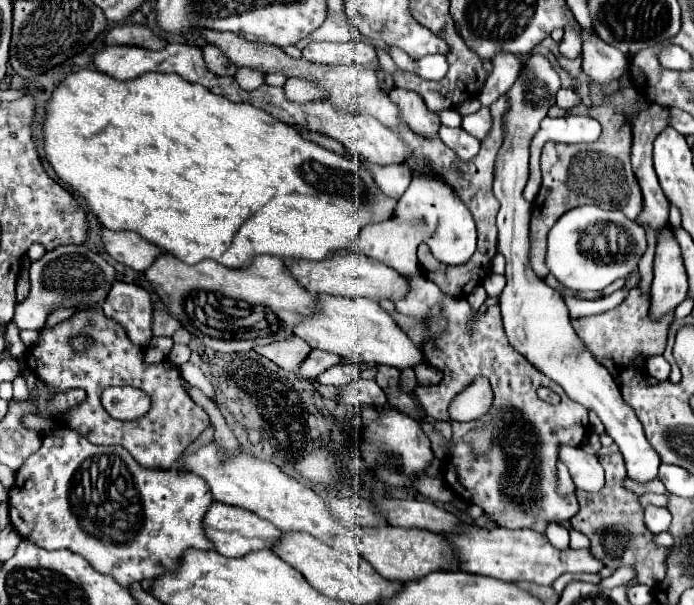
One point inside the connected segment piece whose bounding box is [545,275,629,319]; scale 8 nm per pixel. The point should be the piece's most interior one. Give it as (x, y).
(577, 307)

